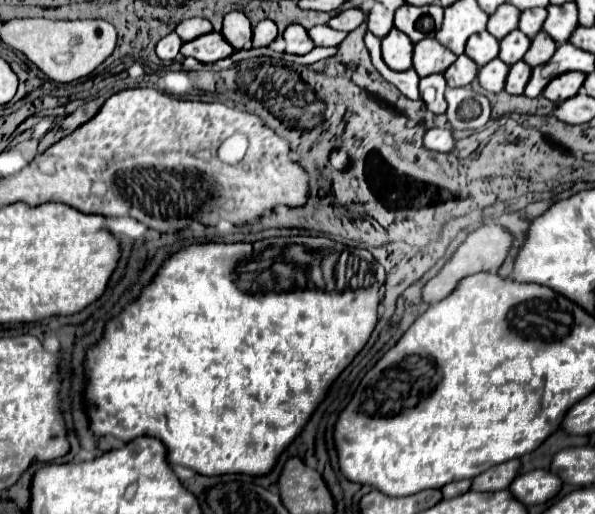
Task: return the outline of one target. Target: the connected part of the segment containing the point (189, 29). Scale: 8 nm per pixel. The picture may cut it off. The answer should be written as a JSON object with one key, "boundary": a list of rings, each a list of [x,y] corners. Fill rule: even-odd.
{"boundary":[[[193,17],[193,19],[185,19],[181,21],[177,27],[175,27],[175,33],[181,35],[183,41],[191,41],[191,39],[197,39],[199,35],[205,35],[213,31],[211,23],[207,19],[199,19],[199,17]]]}

